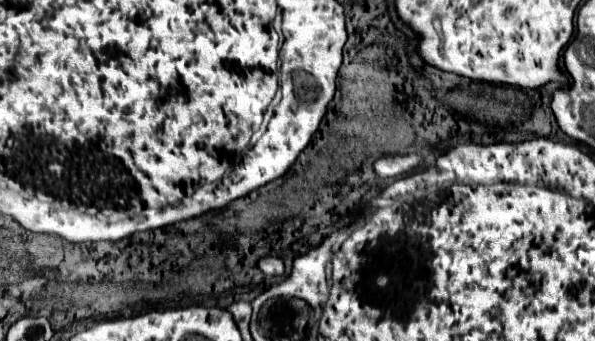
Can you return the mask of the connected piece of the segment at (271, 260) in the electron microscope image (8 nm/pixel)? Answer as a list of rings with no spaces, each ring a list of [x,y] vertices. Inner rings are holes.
[[[266,256],[258,260],[258,268],[266,274],[266,276],[284,276],[284,264],[280,258],[276,256]]]

